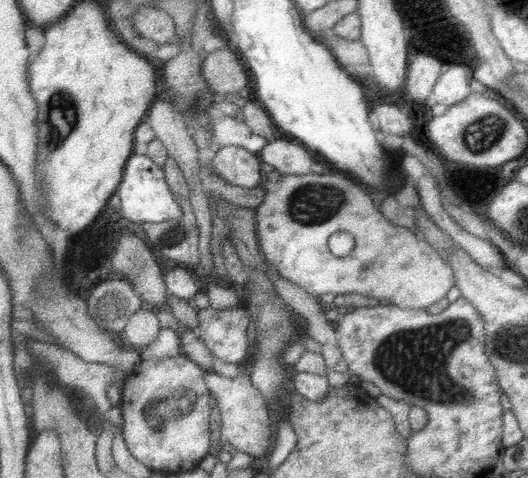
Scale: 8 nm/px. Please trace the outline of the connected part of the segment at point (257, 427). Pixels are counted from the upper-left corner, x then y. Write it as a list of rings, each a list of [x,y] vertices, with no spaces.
[[[209,371],[209,373],[205,373],[203,381],[205,381],[205,389],[213,395],[215,405],[221,409],[219,445],[211,447],[209,453],[215,455],[221,451],[223,445],[231,445],[237,449],[237,453],[243,453],[251,459],[259,459],[261,455],[265,455],[265,451],[269,449],[269,445],[273,445],[273,439],[275,439],[275,433],[271,431],[273,417],[269,415],[269,409],[265,407],[261,393],[251,385],[247,373],[241,371],[241,375],[237,375],[235,379],[225,379],[225,377]]]

